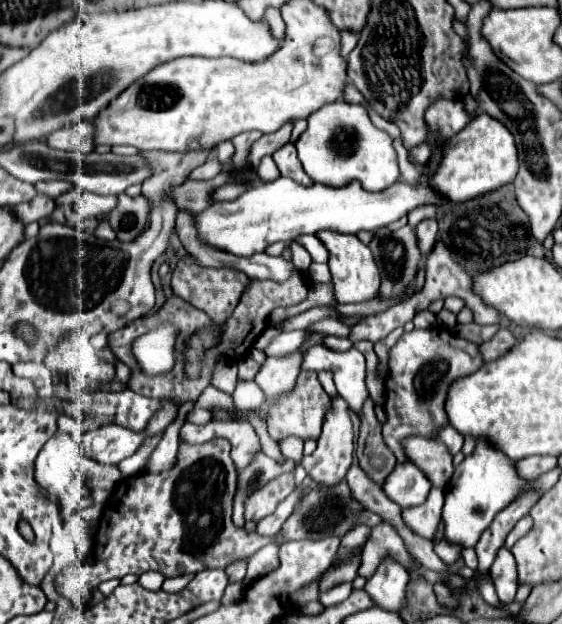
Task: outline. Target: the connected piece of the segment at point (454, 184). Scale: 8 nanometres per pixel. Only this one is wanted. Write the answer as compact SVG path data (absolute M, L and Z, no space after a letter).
M480 113L464 131L444 143L442 163L432 177L432 187L444 193L450 201L460 203L512 183L516 171L518 151L514 145L514 135L508 133L508 127L504 127L498 119Z

